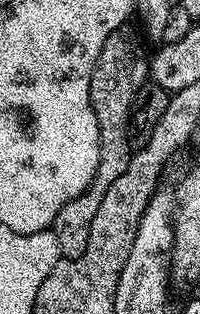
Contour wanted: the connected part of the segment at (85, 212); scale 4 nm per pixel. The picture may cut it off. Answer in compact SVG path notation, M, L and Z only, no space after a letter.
M128 23L113 31L113 35L105 39L101 55L93 67L91 106L99 128L99 162L91 186L81 195L77 195L77 199L69 199L69 203L61 207L53 226L59 252L67 259L85 255L85 247L89 247L89 231L93 231L93 215L97 215L97 207L101 199L105 199L105 191L113 187L115 180L131 162L133 152L129 136L131 108L137 91L149 81L149 53L148 50L143 50L144 38L137 29L135 34L134 28L136 29L134 24Z

